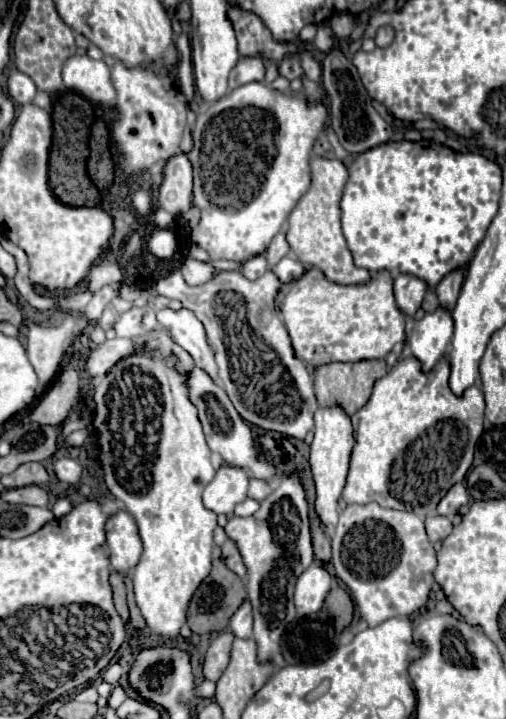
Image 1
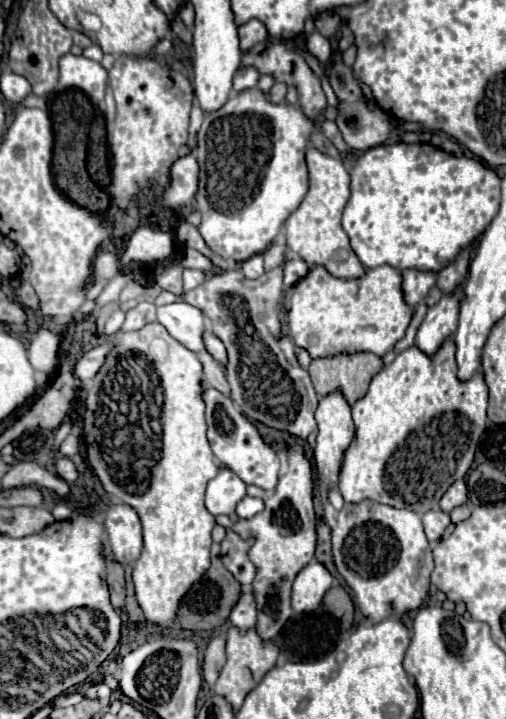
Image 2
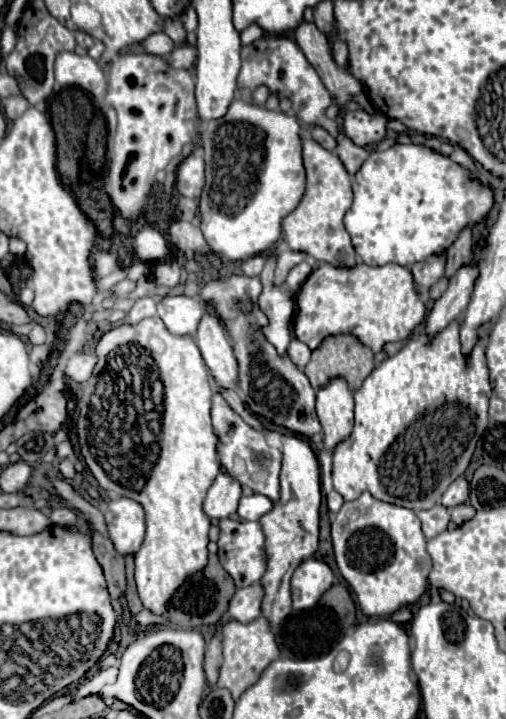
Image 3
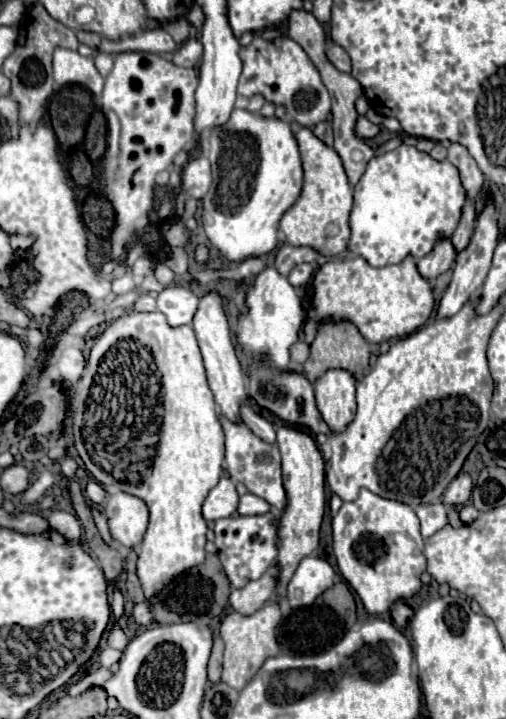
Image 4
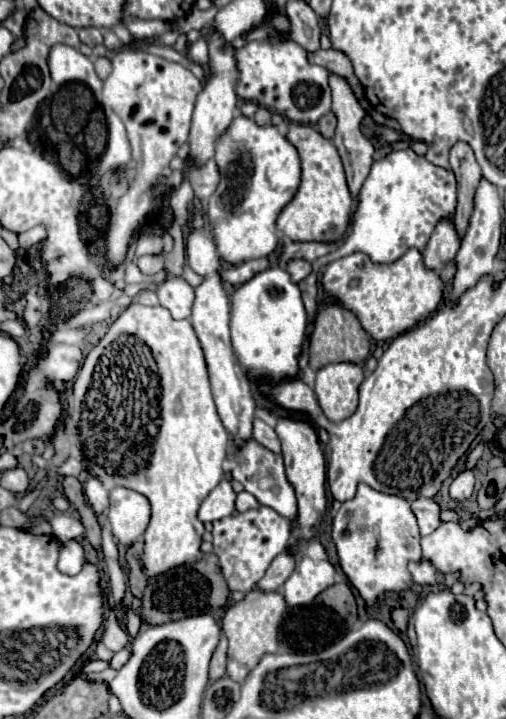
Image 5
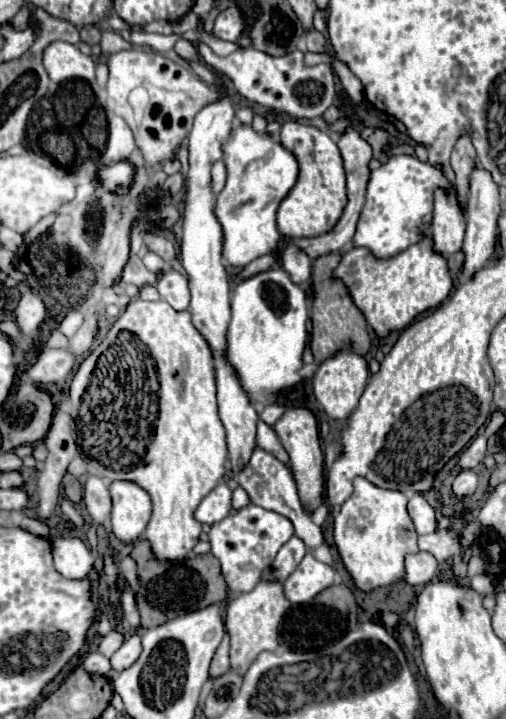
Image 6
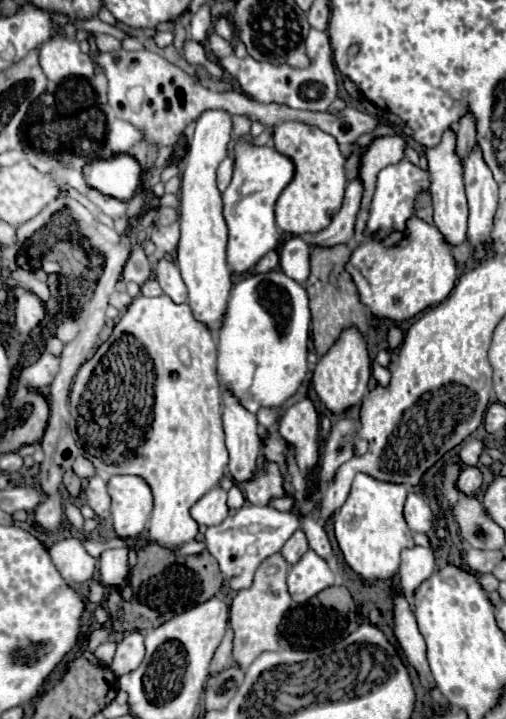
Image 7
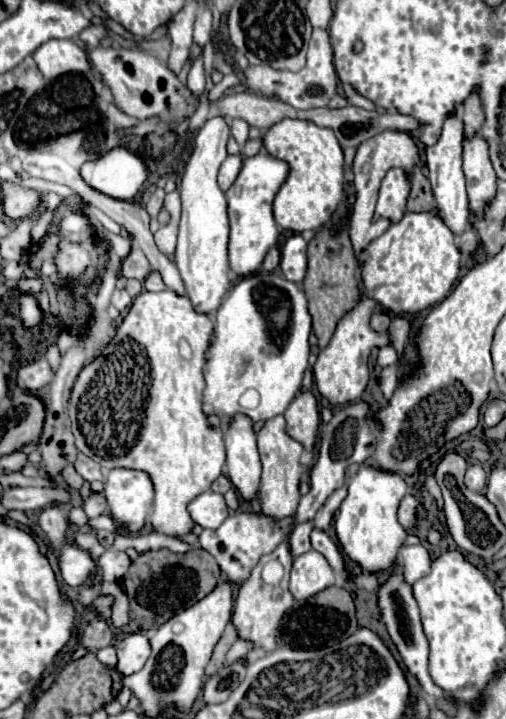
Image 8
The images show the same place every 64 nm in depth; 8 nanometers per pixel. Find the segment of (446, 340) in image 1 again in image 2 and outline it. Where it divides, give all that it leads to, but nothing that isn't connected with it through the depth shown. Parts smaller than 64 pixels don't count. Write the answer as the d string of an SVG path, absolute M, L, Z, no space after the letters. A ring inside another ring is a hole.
M456 292L456 296L442 296L438 304L428 308L416 334L416 346L422 352L434 354L440 344L456 332L456 308L460 308L460 292Z

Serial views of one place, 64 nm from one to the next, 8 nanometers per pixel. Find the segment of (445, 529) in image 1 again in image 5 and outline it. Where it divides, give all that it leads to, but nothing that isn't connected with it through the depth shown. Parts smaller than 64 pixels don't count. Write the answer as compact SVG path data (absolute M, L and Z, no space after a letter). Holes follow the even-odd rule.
M430 498L414 500L412 502L412 512L414 512L416 520L418 520L422 536L432 534L442 524L440 522L440 506L434 500L430 500Z

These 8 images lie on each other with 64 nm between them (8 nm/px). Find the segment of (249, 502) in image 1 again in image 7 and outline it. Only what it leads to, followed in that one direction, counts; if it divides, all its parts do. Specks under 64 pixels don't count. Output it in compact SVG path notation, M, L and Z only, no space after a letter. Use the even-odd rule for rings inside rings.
M232 486L232 488L228 490L228 506L230 506L232 510L238 510L244 502L246 502L246 498L244 498L242 488L240 488L240 486Z

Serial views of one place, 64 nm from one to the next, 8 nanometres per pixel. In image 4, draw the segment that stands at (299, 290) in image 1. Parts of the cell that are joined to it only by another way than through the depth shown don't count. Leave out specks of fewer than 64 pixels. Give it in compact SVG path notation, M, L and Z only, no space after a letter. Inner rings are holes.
M362 256L332 260L320 266L312 280L304 340L308 344L314 340L320 322L344 318L354 322L368 342L380 344L384 340L404 338L432 316L434 304L434 284L420 276L414 256L406 256L400 264L384 268L372 268Z

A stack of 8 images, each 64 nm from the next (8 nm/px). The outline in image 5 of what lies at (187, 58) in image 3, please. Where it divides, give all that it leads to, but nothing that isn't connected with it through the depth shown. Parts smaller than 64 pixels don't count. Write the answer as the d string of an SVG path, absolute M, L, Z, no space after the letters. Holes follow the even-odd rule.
M204 38L196 40L194 44L190 44L188 50L186 50L186 54L188 54L194 62L198 62L200 66L204 66L204 68L208 66L208 44L206 44Z

